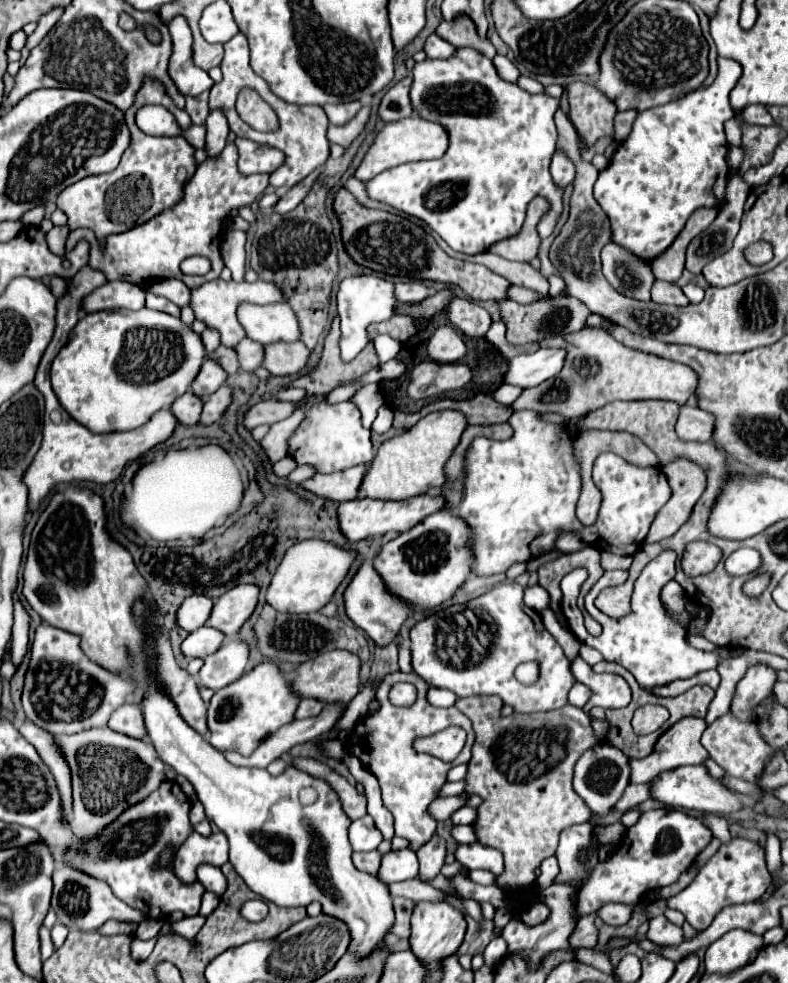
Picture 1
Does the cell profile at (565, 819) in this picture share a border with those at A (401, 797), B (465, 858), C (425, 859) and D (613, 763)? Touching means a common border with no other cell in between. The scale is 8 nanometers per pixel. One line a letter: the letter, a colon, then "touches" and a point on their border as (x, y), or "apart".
A: touches (472, 728)
B: touches (498, 850)
C: apart
D: touches (572, 779)

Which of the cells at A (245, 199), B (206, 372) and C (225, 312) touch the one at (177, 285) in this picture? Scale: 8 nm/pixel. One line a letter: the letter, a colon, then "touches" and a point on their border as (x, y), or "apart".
A: touches (169, 277)
B: apart
C: touches (190, 296)

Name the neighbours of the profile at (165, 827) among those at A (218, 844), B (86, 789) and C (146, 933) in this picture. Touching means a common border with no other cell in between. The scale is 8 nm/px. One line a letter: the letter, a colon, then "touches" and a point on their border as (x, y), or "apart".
A: touches (179, 879)
B: touches (120, 813)
C: touches (156, 918)

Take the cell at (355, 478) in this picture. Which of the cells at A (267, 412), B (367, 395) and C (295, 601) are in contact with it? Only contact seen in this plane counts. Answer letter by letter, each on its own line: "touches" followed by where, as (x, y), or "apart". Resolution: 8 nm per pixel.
A: apart
B: apart
C: apart

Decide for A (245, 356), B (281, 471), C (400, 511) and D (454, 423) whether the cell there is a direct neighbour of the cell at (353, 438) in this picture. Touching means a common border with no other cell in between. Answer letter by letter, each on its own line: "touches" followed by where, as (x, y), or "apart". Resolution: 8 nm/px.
A: apart
B: touches (293, 459)
C: apart
D: touches (371, 458)

